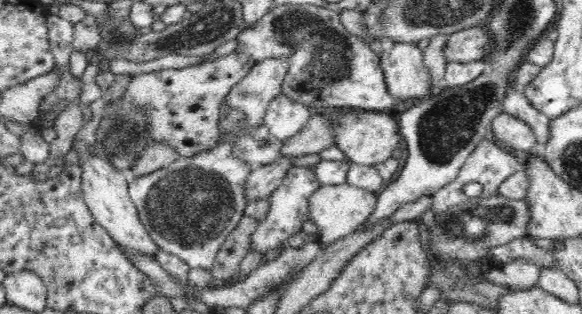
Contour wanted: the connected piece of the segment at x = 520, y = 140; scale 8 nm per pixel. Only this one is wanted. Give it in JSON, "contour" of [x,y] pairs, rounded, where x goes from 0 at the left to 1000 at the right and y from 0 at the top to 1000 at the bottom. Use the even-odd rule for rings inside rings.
{"contour":[[[861,357],[845,389],[847,449],[861,471],[914,487],[924,478],[919,420],[885,369]]]}

